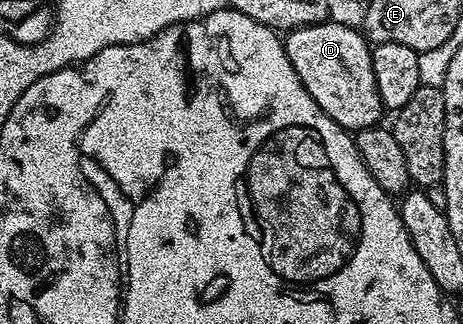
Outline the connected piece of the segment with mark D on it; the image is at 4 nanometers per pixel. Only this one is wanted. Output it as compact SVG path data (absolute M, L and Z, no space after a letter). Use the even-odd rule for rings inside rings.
M329 19L316 25L303 25L283 38L286 55L294 71L298 71L298 79L302 79L306 91L310 91L314 103L349 131L381 124L380 116L386 113L378 95L378 83L374 83L372 50L365 34L356 29Z

